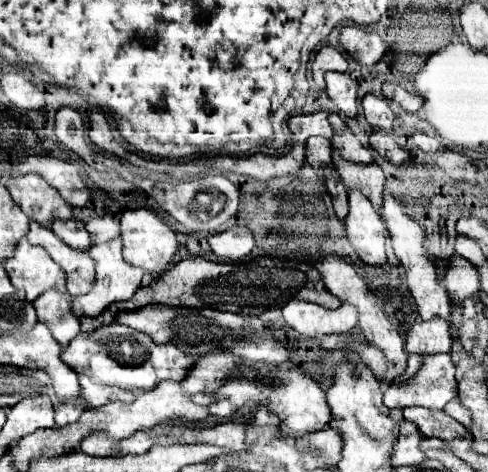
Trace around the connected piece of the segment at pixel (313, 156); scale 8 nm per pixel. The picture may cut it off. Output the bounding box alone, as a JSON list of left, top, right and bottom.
[307,138,331,168]

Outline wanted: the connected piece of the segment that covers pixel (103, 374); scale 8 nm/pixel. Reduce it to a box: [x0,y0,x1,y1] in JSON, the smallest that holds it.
[61,324,195,392]

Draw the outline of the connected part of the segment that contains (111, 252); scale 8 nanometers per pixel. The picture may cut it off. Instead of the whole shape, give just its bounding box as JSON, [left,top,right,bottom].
[71,238,143,318]

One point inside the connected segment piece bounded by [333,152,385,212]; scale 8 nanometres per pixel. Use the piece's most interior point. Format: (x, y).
(367, 178)

